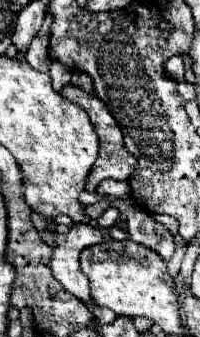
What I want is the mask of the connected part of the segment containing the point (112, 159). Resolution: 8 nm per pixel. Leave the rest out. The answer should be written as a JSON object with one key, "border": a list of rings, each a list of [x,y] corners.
{"border":[[[66,85],[60,93],[62,93],[64,99],[74,101],[76,105],[80,105],[80,107],[88,113],[88,117],[90,117],[90,121],[92,121],[92,125],[94,125],[94,129],[96,129],[96,133],[98,133],[98,137],[100,137],[100,157],[96,159],[96,163],[94,163],[94,167],[92,167],[92,171],[90,171],[90,175],[88,175],[88,179],[86,179],[86,191],[94,193],[96,187],[98,187],[98,183],[100,183],[102,179],[106,179],[106,177],[112,177],[112,179],[116,179],[116,181],[126,181],[126,179],[130,177],[130,173],[134,171],[134,167],[136,167],[136,165],[134,165],[134,157],[132,157],[130,151],[124,147],[122,131],[118,129],[118,123],[114,121],[114,117],[112,117],[110,111],[106,109],[106,105],[102,105],[102,101],[98,101],[96,95],[86,93],[84,89],[74,87],[74,85]]]}

